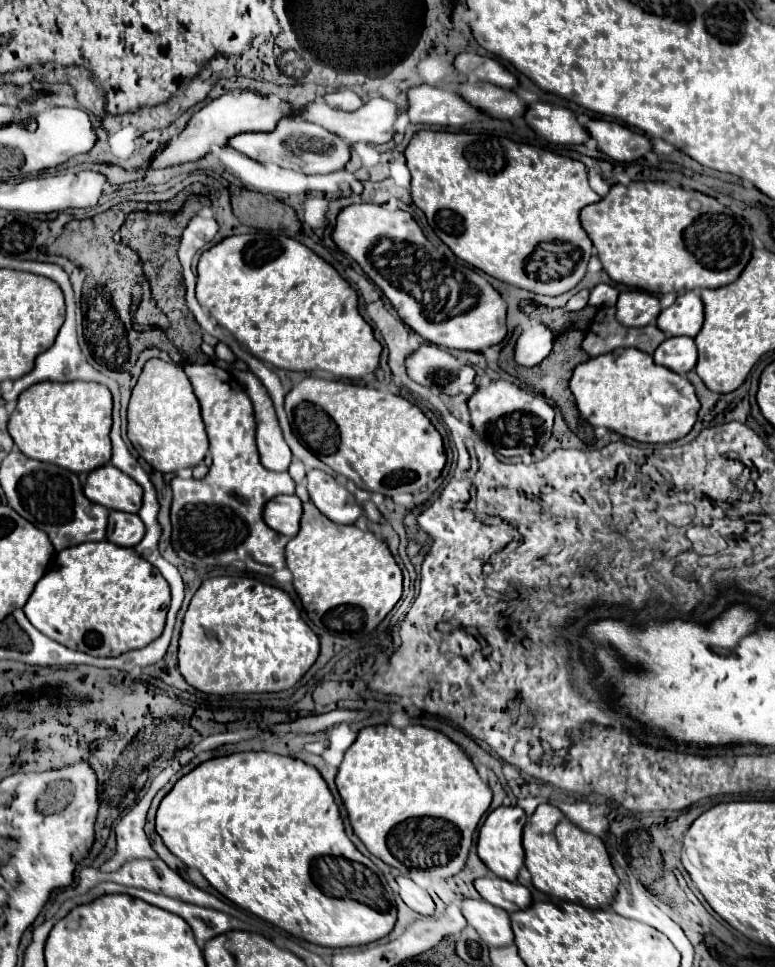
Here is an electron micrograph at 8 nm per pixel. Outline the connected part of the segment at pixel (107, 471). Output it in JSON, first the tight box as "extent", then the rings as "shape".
{"extent":[85,465,143,513],"shape":[[[103,465],[89,473],[85,495],[108,510],[137,513],[141,509],[143,489],[113,465]]]}

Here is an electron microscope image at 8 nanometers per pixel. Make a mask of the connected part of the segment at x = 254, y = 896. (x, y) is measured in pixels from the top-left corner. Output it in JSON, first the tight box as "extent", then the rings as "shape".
{"extent":[155,753,397,947],"shape":[[[233,753],[227,757],[215,757],[209,759],[205,763],[201,763],[199,767],[195,767],[191,773],[187,773],[185,777],[181,777],[175,787],[163,797],[163,801],[157,807],[157,815],[155,815],[155,829],[161,835],[165,847],[177,855],[185,865],[195,867],[203,873],[203,877],[221,893],[225,895],[229,901],[233,901],[235,905],[255,913],[257,917],[285,929],[287,933],[305,939],[309,943],[321,945],[321,947],[353,947],[353,945],[367,945],[371,941],[377,941],[385,935],[391,933],[395,919],[397,919],[397,907],[395,907],[395,899],[393,893],[389,891],[389,887],[383,887],[379,875],[377,875],[377,867],[363,857],[357,847],[349,841],[349,837],[345,835],[345,827],[343,827],[343,819],[339,815],[339,807],[333,801],[333,795],[327,787],[327,783],[323,781],[321,773],[299,761],[293,757],[283,757],[283,755],[273,755],[273,753]]]}

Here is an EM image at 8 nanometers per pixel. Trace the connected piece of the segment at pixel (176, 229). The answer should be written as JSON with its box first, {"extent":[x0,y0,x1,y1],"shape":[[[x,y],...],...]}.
{"extent":[121,203,209,363],"shape":[[[185,203],[181,211],[177,213],[147,213],[147,211],[133,211],[125,223],[121,225],[121,243],[129,245],[133,251],[139,253],[143,263],[143,273],[151,285],[151,295],[155,303],[161,307],[161,311],[169,317],[171,325],[165,331],[169,341],[179,349],[185,363],[207,363],[209,357],[201,351],[201,327],[197,325],[193,313],[185,305],[185,283],[181,275],[181,263],[177,259],[177,247],[181,231],[185,229],[185,223],[197,213],[199,207]]]}

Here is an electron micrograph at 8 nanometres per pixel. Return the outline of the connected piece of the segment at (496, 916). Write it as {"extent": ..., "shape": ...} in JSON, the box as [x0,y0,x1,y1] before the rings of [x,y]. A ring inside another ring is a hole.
{"extent":[461,899,513,947],"shape":[[[463,899],[461,901],[461,913],[467,919],[467,923],[479,933],[479,937],[489,947],[507,947],[513,945],[513,931],[509,915],[487,903],[487,901],[475,901],[475,899]]]}

